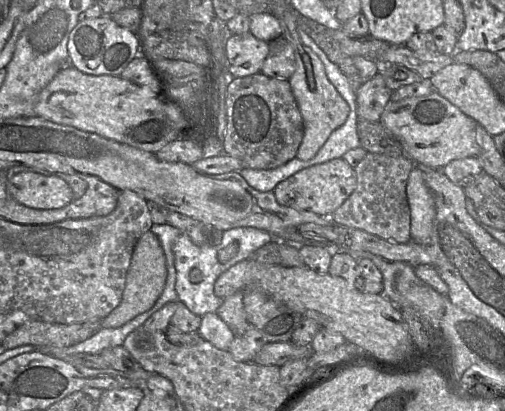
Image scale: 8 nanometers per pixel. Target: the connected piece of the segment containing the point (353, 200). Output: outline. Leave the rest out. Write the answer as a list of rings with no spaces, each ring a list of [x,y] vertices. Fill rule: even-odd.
[[[369,153],[354,168],[356,187],[345,202],[329,217],[334,224],[357,228],[389,242],[408,243],[410,208],[406,195],[407,179],[416,164],[406,155]]]

